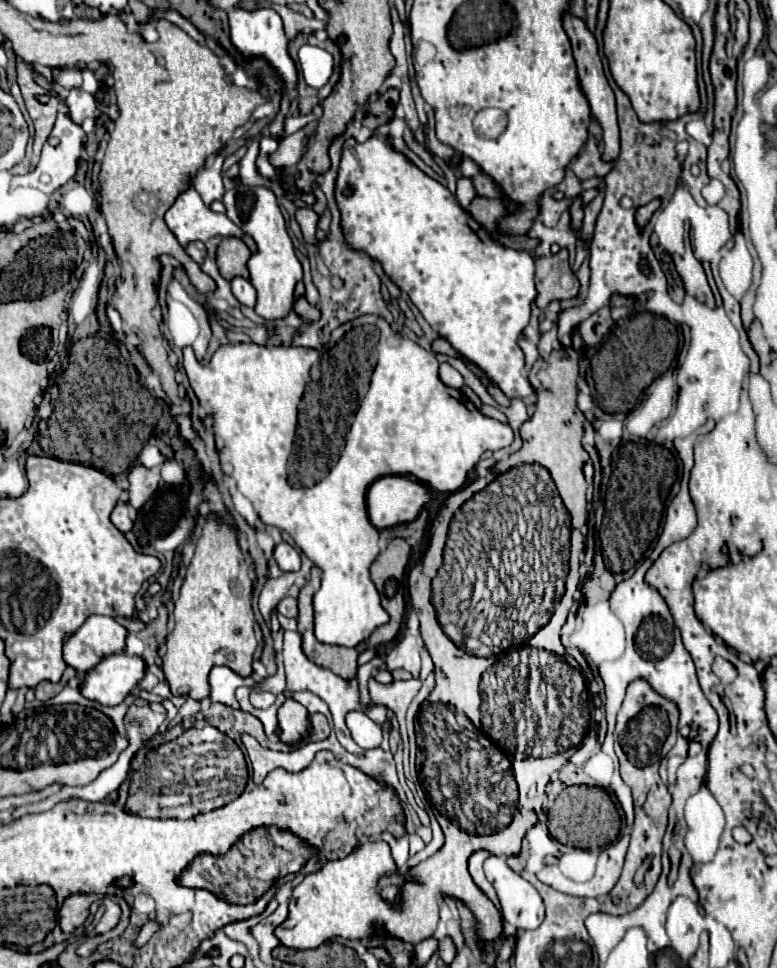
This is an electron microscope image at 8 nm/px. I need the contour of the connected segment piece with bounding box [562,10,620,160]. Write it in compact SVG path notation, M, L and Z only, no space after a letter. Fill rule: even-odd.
M566 10L562 14L562 24L564 24L564 30L572 42L572 50L574 50L574 60L576 60L576 66L578 66L578 78L580 78L580 86L590 102L590 110L594 114L594 118L600 122L602 126L602 132L604 132L604 154L602 158L604 160L614 160L618 156L618 150L620 150L620 136L618 136L618 122L616 122L616 106L614 106L614 94L612 94L612 88L608 86L608 80L604 76L604 70L602 70L602 62L600 62L600 56L598 56L598 46L596 46L596 40L592 36L592 32L586 28L584 20L574 16L570 10Z

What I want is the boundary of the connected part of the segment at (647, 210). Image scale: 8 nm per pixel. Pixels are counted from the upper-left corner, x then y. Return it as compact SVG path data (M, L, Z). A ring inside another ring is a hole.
M652 200L650 204L638 206L638 210L636 210L636 224L638 224L638 228L644 228L658 208L660 208L660 200Z

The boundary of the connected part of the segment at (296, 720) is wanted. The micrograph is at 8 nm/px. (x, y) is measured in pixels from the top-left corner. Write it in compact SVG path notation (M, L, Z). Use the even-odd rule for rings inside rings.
M286 698L286 702L280 706L278 720L280 720L280 740L286 744L294 744L304 736L308 736L310 732L308 710L294 698Z

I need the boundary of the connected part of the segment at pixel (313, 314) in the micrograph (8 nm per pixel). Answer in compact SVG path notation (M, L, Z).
M304 296L294 302L294 312L296 312L304 322L314 322L314 320L320 318L320 310L318 310L316 306L310 306Z

